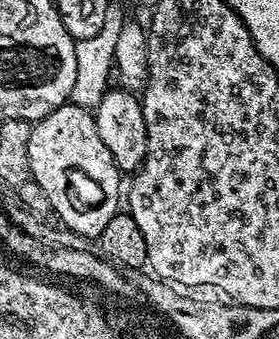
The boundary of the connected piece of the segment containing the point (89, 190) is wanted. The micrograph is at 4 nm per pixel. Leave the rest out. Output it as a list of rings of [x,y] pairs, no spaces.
[[[68,103],[57,107],[45,119],[34,122],[29,135],[31,180],[45,191],[58,224],[77,235],[98,239],[109,219],[121,209],[119,168],[109,155],[109,147],[97,135],[97,123],[90,108]]]

